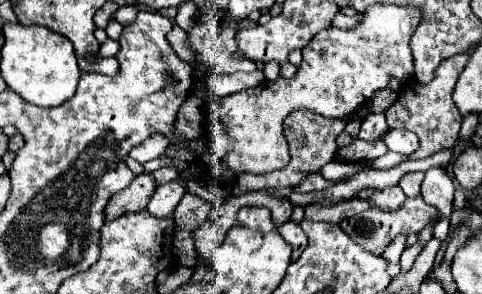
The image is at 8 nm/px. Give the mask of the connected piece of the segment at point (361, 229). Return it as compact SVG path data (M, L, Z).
M409 197L403 207L395 211L381 211L377 207L371 207L359 215L353 215L341 223L341 229L363 249L371 251L373 255L383 255L385 247L397 237L397 235L411 235L411 233L421 233L429 223L435 223L441 219L439 209L427 205L423 197Z

